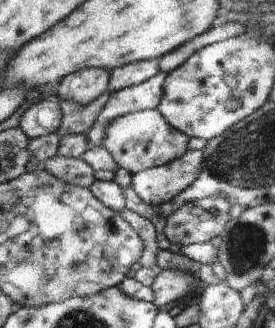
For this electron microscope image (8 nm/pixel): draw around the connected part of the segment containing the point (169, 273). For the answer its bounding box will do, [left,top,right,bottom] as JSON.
[149,269,203,310]

